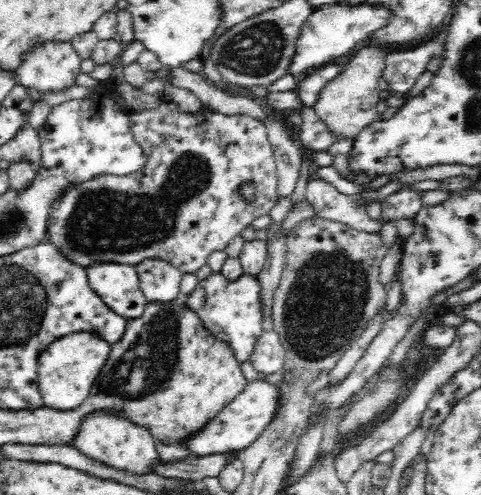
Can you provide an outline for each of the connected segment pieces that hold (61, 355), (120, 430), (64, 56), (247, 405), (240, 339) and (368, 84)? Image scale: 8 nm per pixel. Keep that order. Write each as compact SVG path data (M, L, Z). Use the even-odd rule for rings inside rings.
M79 332L51 342L38 357L38 388L43 406L55 410L73 410L90 395L93 382L106 364L111 345L94 333Z
M107 412L90 414L86 422L82 422L82 428L72 445L87 458L98 462L99 466L108 466L112 470L120 470L135 476L154 474L164 464L164 460L158 455L157 443L147 428L135 426L128 420L117 418Z
M49 42L26 54L16 76L19 84L41 94L61 93L76 85L77 76L82 74L81 64L71 42Z
M256 378L247 383L244 390L236 395L233 402L226 406L218 417L214 418L204 430L194 434L190 442L183 444L189 448L196 457L204 457L210 454L221 454L232 451L241 451L252 445L274 422L278 416L278 410L282 408L282 388L278 384L266 382Z
M212 273L201 280L198 286L183 298L184 307L194 311L202 324L218 341L232 349L236 361L246 362L258 337L263 334L262 311L260 311L260 283L256 277L246 273L234 282L228 281L222 273Z
M376 45L362 47L347 61L346 73L340 73L339 77L330 81L322 89L313 109L324 121L326 128L336 137L336 140L355 138L367 126L380 120L376 111L376 105L380 100L378 81L383 76L386 67L385 56L387 52L386 49Z

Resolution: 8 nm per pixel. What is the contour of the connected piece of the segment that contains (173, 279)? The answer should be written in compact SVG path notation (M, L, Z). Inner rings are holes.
M149 259L135 266L139 283L149 303L171 303L182 298L180 283L183 272L172 264Z

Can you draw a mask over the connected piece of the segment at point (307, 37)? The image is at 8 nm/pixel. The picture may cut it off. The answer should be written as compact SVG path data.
M323 4L312 11L302 24L296 38L295 54L288 73L301 78L314 67L340 60L342 56L354 50L358 42L370 38L374 30L386 26L386 18L388 18L388 11L380 6Z

